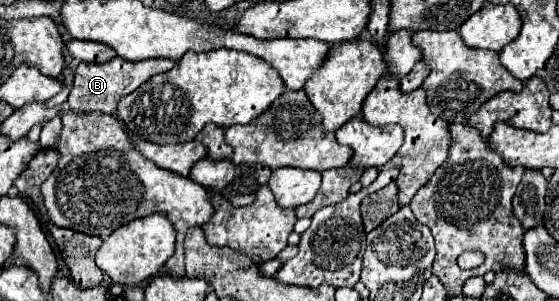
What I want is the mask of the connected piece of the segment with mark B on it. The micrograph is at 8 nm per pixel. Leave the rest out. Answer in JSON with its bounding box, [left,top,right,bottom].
[68,56,176,114]

